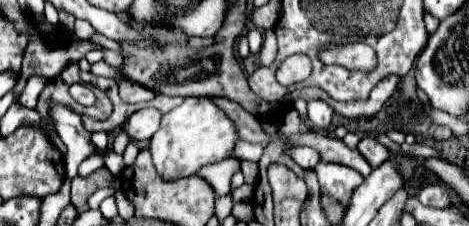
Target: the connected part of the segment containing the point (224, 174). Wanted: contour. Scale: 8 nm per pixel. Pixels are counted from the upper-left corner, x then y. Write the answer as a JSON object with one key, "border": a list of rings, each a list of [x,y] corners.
{"border":[[[228,157],[226,161],[220,161],[220,163],[214,163],[214,165],[200,169],[198,175],[204,177],[214,187],[218,197],[224,197],[230,193],[230,179],[236,171],[240,171],[240,163],[242,161],[236,157]]]}

